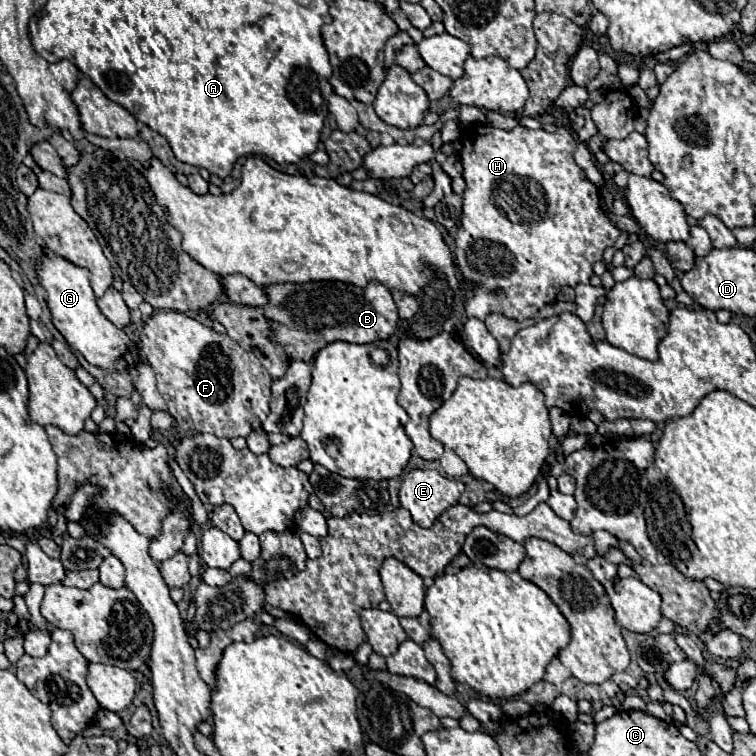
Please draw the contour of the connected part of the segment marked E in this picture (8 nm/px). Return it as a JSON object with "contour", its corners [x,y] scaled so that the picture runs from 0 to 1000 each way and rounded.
{"contour":[[[544,622],[533,632],[528,661],[554,696],[570,698],[581,680],[607,664],[607,646],[578,622]]]}

